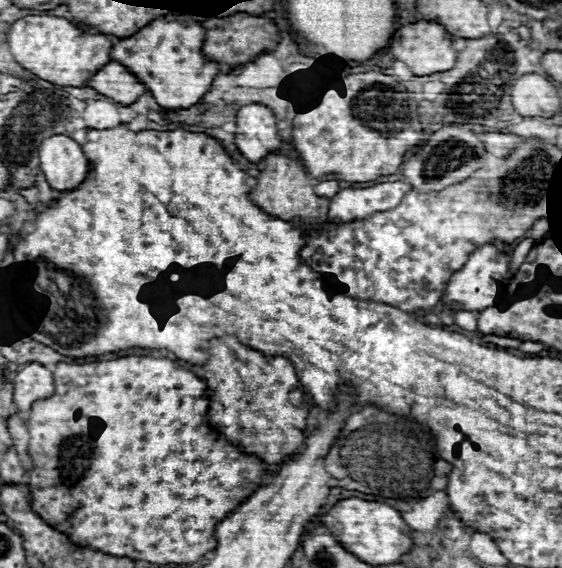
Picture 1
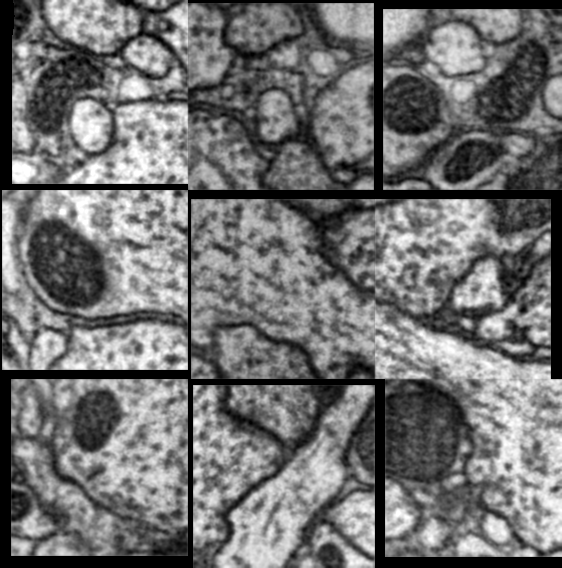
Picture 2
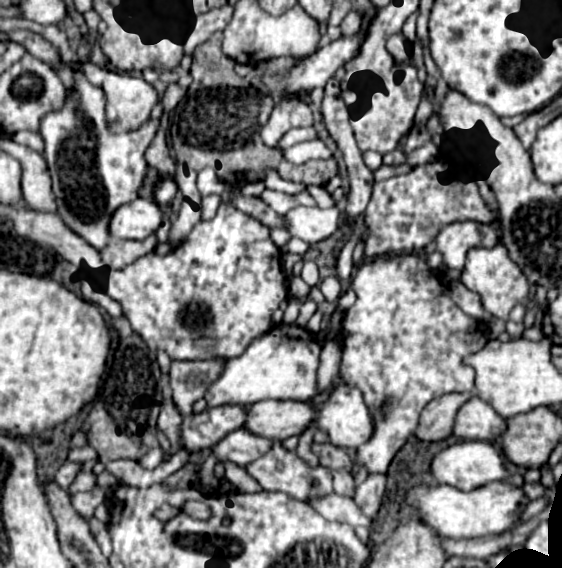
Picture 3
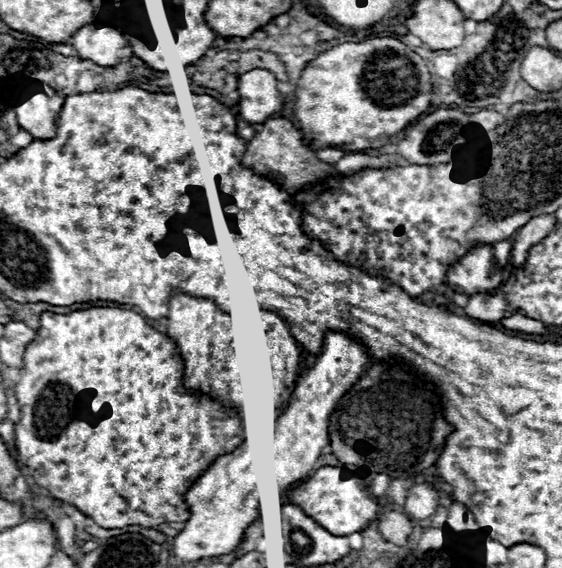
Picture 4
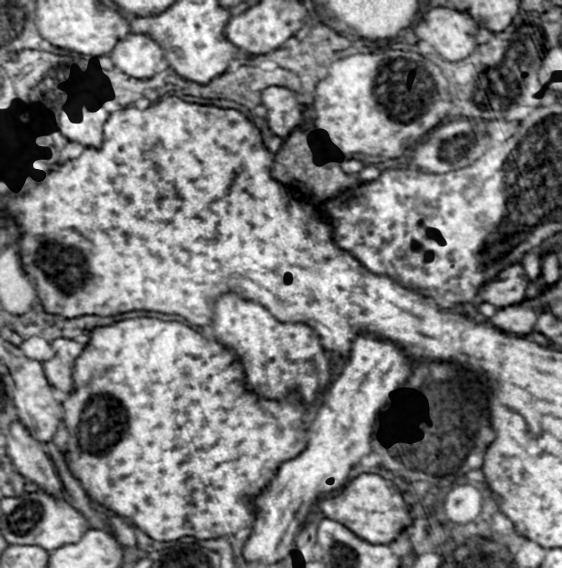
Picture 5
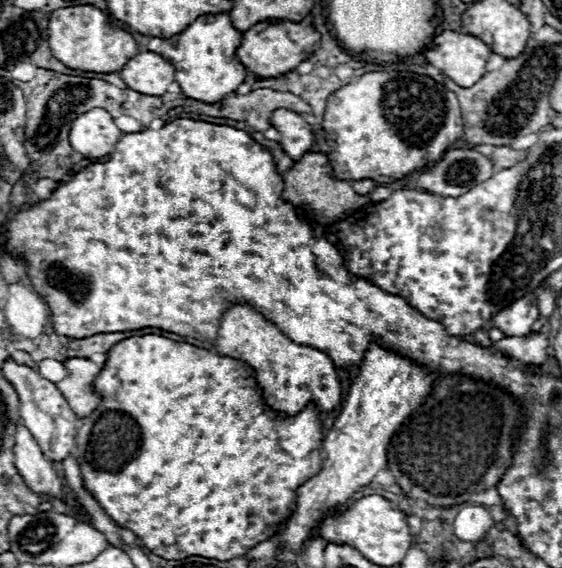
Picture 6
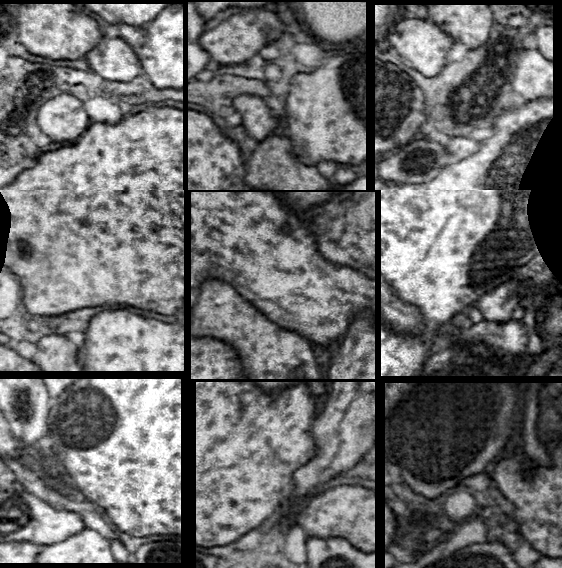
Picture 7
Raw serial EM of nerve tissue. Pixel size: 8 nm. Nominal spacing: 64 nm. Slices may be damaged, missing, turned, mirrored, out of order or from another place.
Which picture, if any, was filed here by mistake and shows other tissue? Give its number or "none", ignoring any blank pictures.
3

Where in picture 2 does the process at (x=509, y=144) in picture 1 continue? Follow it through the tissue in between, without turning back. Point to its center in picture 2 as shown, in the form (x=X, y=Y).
(x=521, y=146)

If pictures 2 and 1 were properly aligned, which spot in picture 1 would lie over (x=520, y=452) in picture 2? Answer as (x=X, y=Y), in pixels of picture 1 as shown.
(x=505, y=468)

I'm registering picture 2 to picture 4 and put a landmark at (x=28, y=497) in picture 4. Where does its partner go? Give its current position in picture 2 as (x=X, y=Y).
(x=76, y=503)

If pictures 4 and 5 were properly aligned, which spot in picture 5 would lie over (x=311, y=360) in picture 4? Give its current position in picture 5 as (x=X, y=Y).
(x=341, y=372)

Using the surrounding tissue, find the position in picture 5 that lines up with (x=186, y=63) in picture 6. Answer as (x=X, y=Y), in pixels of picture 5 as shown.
(x=171, y=43)

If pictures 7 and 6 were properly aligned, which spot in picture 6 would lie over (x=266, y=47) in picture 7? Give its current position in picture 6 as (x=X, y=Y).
(x=299, y=62)

